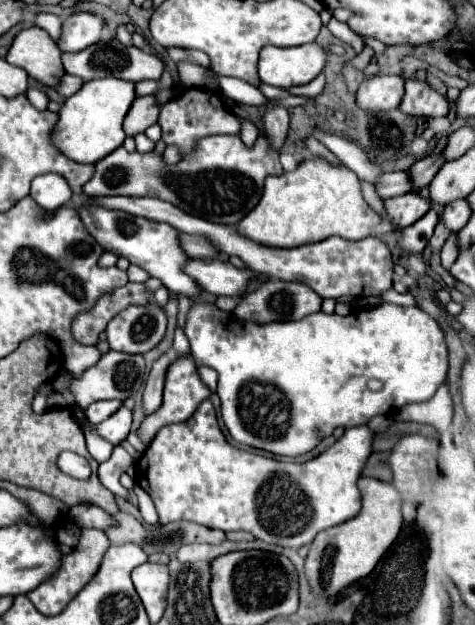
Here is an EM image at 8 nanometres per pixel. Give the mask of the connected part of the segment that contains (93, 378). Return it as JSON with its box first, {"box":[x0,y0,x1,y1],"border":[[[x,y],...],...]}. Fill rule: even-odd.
{"box":[69,351,145,415],"border":[[[107,351],[105,355],[101,355],[101,359],[95,367],[89,367],[81,377],[75,377],[69,385],[69,389],[73,389],[77,405],[85,415],[88,406],[95,401],[101,401],[101,399],[125,401],[127,397],[131,397],[143,385],[143,375],[145,375],[143,355],[127,355],[127,353]]]}

